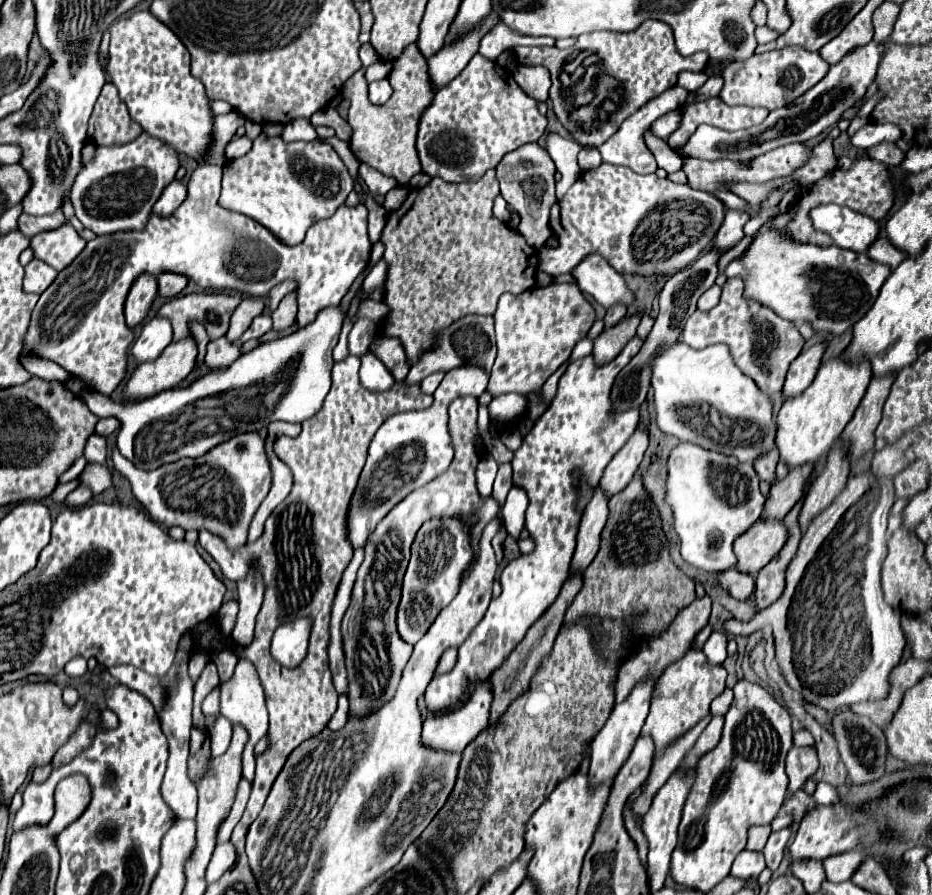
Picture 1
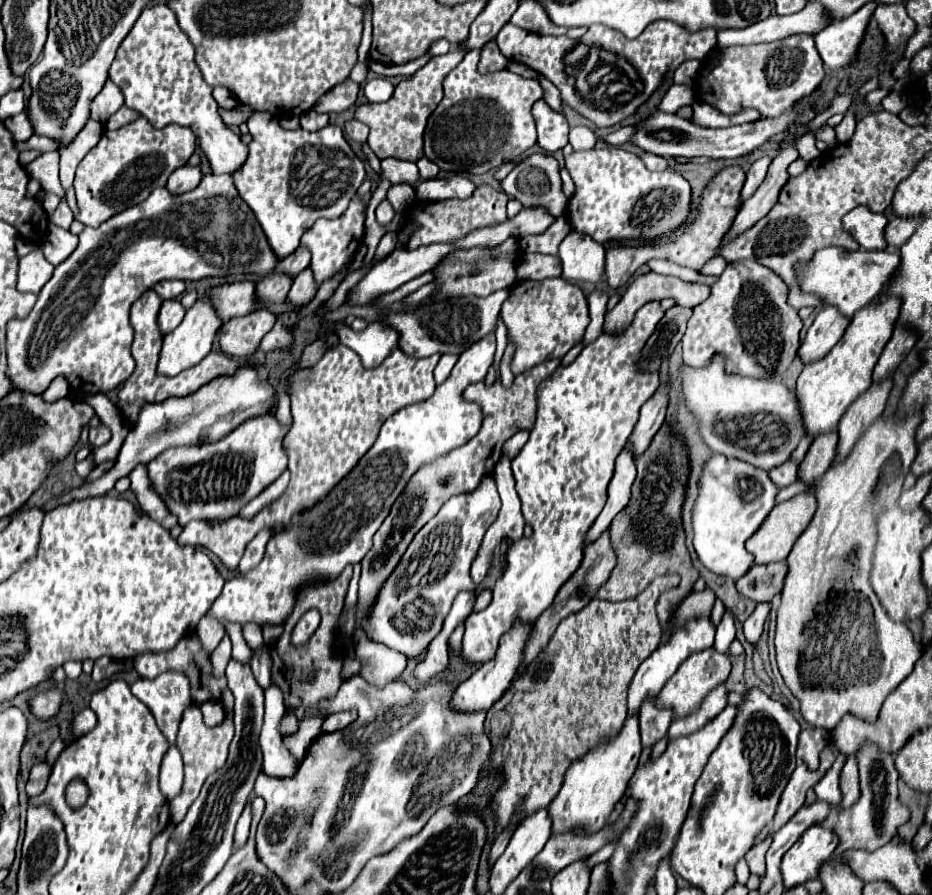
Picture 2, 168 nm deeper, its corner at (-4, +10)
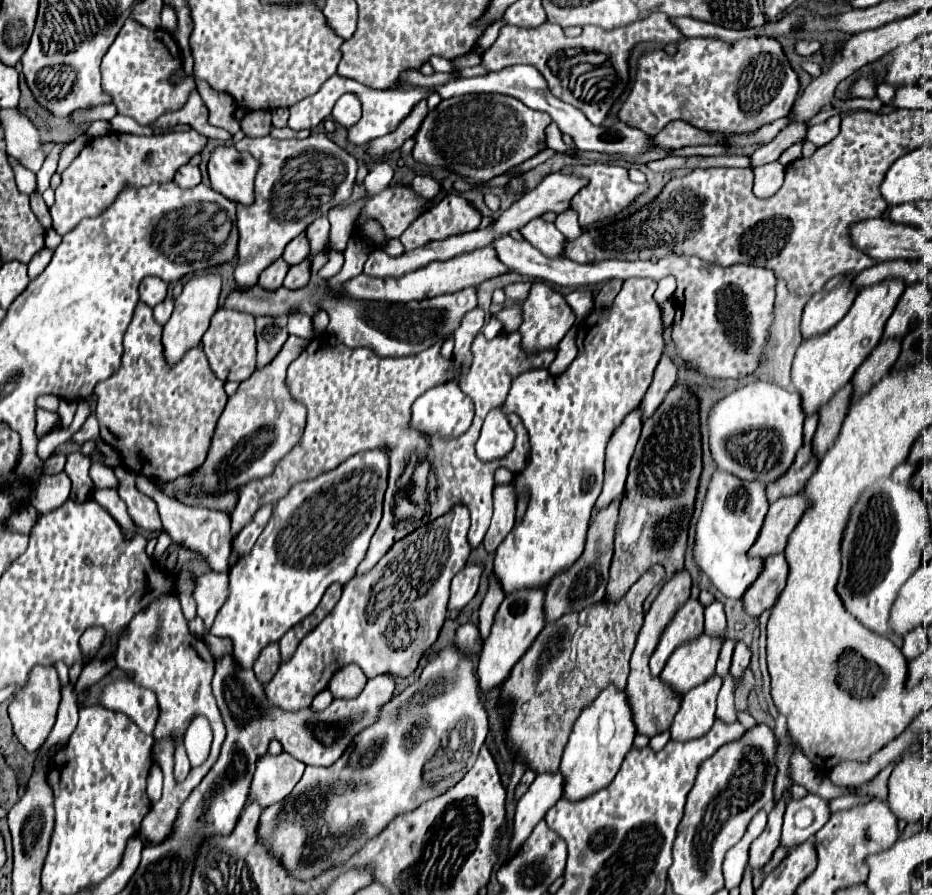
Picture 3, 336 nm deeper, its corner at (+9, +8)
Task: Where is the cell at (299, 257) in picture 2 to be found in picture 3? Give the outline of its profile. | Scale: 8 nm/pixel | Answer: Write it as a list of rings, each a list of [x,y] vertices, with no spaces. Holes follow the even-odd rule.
[[[302,232],[302,236],[296,236],[296,238],[286,246],[282,258],[284,258],[290,266],[294,266],[294,264],[300,264],[300,262],[308,256],[308,252],[310,252],[310,244],[308,244],[306,234]]]

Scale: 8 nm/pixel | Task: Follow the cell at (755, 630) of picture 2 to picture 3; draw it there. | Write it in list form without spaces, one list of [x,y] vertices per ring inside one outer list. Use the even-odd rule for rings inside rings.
[[[738,640],[736,642],[736,648],[734,648],[734,656],[732,656],[730,674],[734,678],[740,678],[742,676],[742,670],[748,666],[748,662],[750,662],[750,650],[748,650],[748,646],[742,640]]]

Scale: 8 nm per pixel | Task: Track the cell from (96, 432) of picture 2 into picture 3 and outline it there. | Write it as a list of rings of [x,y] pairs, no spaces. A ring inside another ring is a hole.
[[[90,414],[88,416],[88,420],[84,422],[84,426],[72,436],[72,440],[76,442],[76,444],[86,444],[86,442],[90,442],[90,440],[96,440],[96,438],[100,438],[100,432],[98,432],[98,420],[96,420],[96,416],[94,414]]]

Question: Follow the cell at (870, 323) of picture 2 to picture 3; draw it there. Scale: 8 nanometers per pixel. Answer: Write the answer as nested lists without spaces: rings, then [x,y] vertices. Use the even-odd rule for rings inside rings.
[[[886,280],[866,290],[860,290],[852,308],[840,320],[838,326],[834,326],[822,336],[816,336],[800,344],[792,364],[792,384],[800,392],[802,410],[806,416],[816,414],[822,408],[822,404],[828,404],[830,398],[834,398],[834,394],[852,380],[862,360],[866,360],[866,356],[880,342],[884,324],[894,312],[904,288],[906,286],[902,280]]]

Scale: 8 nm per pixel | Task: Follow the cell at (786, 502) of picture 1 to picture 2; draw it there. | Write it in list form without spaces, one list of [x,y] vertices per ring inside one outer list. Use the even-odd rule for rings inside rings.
[[[831,430],[827,434],[819,434],[815,438],[815,442],[811,444],[805,460],[801,462],[799,468],[799,480],[805,484],[815,484],[825,472],[827,468],[833,464],[835,454],[837,454],[837,430]]]

